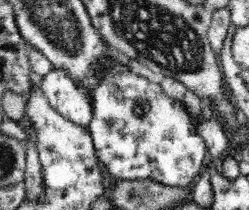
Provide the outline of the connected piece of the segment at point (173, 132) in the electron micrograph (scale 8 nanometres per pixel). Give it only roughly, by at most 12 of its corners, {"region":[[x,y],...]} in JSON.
{"region":[[132,68],[89,124],[117,179],[187,185],[207,148],[183,101]]}

